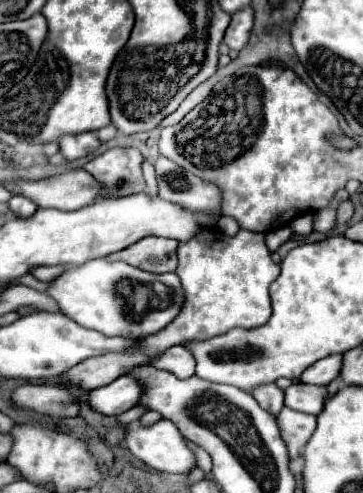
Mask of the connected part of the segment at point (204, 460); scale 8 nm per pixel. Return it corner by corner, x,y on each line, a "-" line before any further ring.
187,441
187,445
189,445
189,449
193,449
193,453
199,457
199,459
197,459
199,467
201,467
205,473
209,473
209,471
211,471
211,457
209,457
209,453
207,453
205,449
201,449
201,447
193,445
191,441

